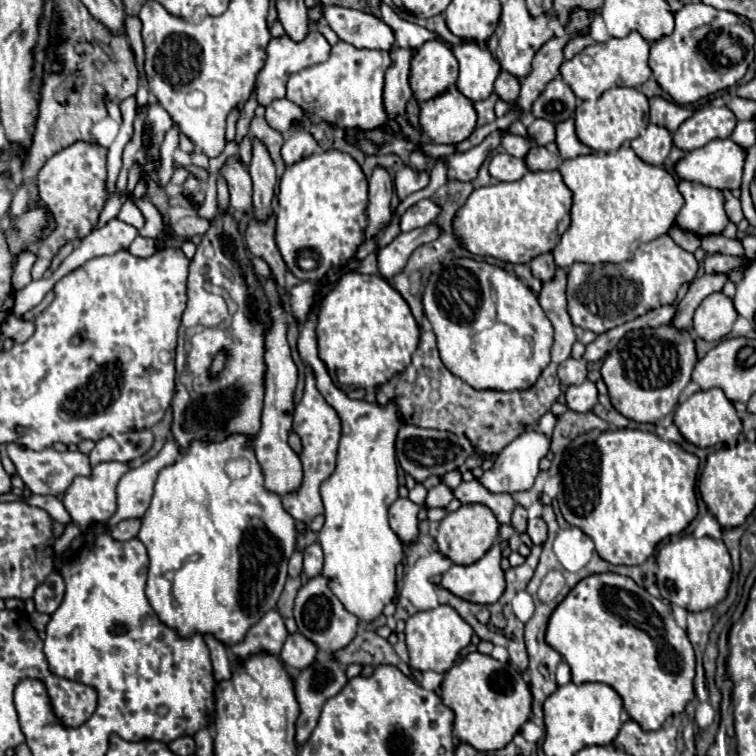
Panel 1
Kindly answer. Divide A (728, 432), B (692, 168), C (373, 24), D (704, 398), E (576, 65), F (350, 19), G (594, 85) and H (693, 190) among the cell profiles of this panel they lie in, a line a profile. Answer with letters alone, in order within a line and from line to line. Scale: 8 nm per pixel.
A D
B
C F
E G
H

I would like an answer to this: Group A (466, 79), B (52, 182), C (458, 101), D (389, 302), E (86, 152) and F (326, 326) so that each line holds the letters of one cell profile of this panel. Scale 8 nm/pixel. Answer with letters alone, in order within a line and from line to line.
A
B E
C
D F

